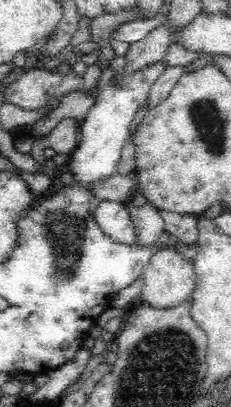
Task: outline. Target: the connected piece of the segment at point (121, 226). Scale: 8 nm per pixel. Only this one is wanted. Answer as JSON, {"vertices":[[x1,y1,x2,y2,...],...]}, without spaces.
{"vertices":[[97,201,94,204,93,217,115,243,135,244,135,230,129,215,129,207,114,201]]}

